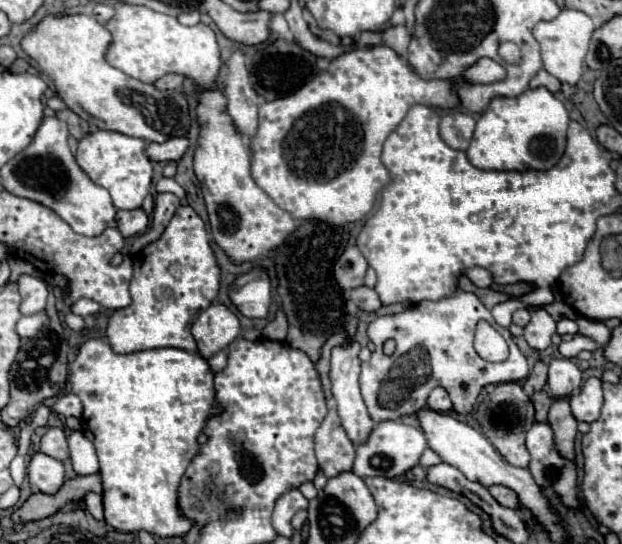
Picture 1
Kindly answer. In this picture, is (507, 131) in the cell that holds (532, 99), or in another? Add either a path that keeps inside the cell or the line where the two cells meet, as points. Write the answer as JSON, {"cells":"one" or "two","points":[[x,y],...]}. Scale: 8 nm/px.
{"cells":"one","points":[[527,130]]}

